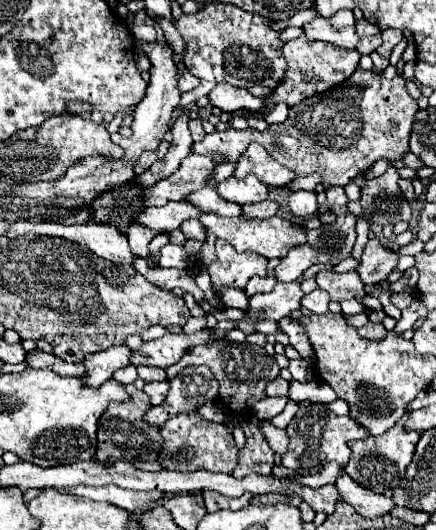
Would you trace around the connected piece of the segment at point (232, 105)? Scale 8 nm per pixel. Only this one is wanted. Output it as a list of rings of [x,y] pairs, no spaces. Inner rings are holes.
[[[216,85],[212,93],[208,93],[210,105],[222,111],[234,113],[240,109],[262,109],[262,99],[250,95],[246,89],[236,89],[232,85]]]

